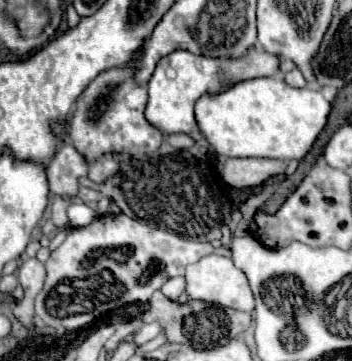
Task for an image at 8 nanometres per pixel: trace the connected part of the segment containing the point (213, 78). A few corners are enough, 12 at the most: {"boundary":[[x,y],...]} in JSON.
{"boundary":[[175,50],[149,80],[145,118],[189,134],[193,106],[241,80],[273,76],[277,56],[239,60]]}

